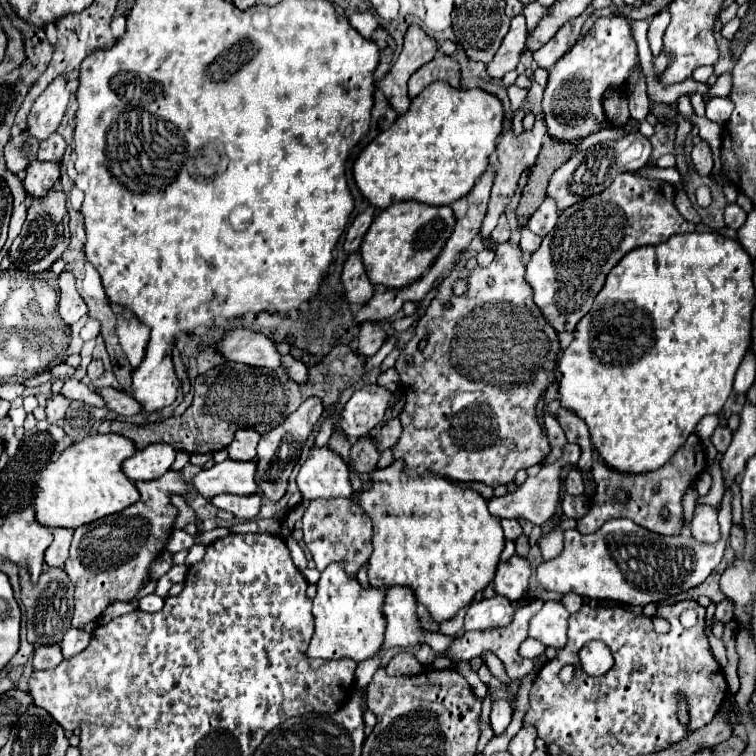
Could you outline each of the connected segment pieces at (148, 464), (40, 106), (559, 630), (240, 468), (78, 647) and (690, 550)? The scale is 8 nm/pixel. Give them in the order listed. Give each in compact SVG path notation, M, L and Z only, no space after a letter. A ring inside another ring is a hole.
M152 444L152 446L146 446L144 450L138 450L132 458L124 460L122 468L132 482L156 480L170 470L170 466L174 464L174 456L176 456L176 450L172 446Z
M64 76L54 78L54 82L38 96L38 100L30 110L28 132L38 140L44 140L52 132L56 132L58 124L64 118L68 100L70 100L70 92L66 88L66 78Z
M548 600L544 608L532 618L528 636L538 638L546 646L562 648L566 646L566 630L568 630L568 612L560 602Z
M224 460L214 464L210 470L202 470L194 476L194 488L206 496L214 498L216 494L256 494L256 462L238 462L238 460Z
M70 628L66 634L64 634L64 640L62 640L62 654L64 658L70 658L70 656L76 656L80 654L86 646L90 644L90 634L80 630L80 628Z
M608 520L600 530L586 536L578 530L566 530L564 550L556 558L542 562L536 568L536 576L546 590L558 594L574 592L584 598L646 606L648 602L662 602L706 580L720 564L726 540L724 534L716 544L702 544L690 536L666 538L636 526L632 520ZM622 570L626 570L626 576Z

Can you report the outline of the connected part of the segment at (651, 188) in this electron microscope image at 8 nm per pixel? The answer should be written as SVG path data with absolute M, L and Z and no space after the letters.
M626 172L618 174L618 178L612 182L610 188L604 192L584 198L582 202L576 202L574 206L562 210L558 224L550 234L542 238L540 248L532 254L528 266L526 266L526 282L534 290L534 302L544 312L546 320L558 330L574 330L576 324L588 314L592 308L594 298L602 290L608 272L634 248L648 246L648 244L662 244L670 236L694 232L696 224L682 218L682 214L676 210L676 188L670 182L662 180L650 180L640 176L640 172Z

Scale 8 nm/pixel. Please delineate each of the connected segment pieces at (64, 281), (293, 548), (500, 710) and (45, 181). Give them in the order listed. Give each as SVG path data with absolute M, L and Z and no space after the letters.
M62 272L60 274L60 304L58 304L58 312L64 320L66 326L72 326L74 322L78 322L82 316L88 314L88 306L82 300L82 296L76 290L74 284L74 276L70 272Z
M288 536L286 538L286 545L290 550L290 555L292 557L295 566L301 571L307 568L308 561L298 542L296 542L296 540L292 538L292 536Z
M496 700L492 704L492 714L490 714L490 726L492 726L494 734L496 736L504 734L510 720L512 720L512 706L506 700Z
M34 160L26 168L24 188L30 196L44 196L56 184L58 178L60 178L60 164Z

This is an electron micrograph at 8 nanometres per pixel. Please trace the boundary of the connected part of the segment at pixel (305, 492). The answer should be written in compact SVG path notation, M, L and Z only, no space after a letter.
M312 448L308 460L302 464L298 490L304 500L316 498L352 498L352 484L346 462L328 448Z

